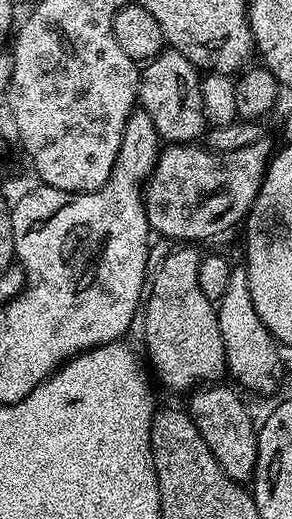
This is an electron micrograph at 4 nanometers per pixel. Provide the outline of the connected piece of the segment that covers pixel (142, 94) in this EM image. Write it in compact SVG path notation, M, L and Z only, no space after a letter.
M165 48L149 62L143 63L140 71L139 109L145 110L154 120L154 128L168 144L192 144L205 133L201 75L182 52Z

